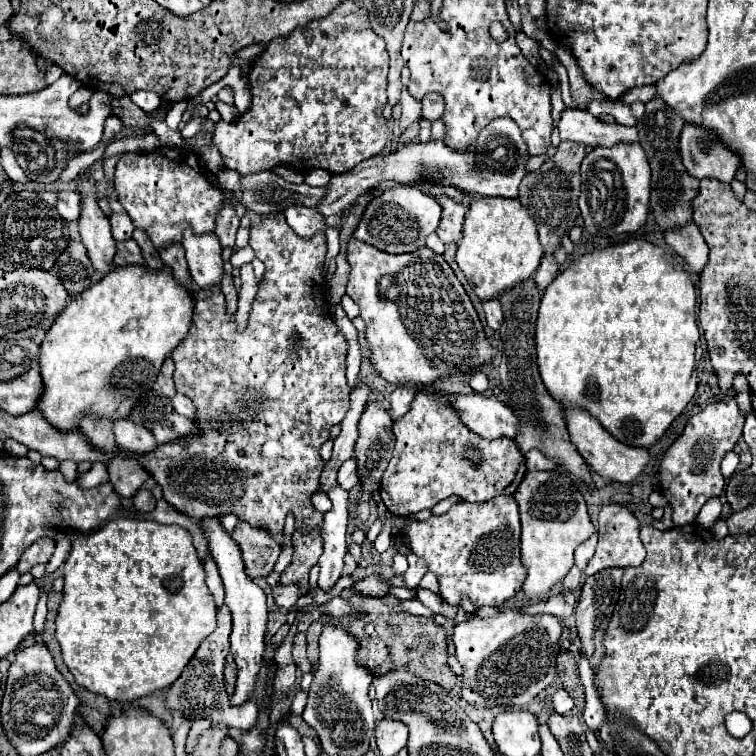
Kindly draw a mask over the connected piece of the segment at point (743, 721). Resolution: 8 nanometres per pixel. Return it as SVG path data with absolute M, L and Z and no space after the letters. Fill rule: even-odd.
M734 711L726 716L725 726L730 735L742 739L751 731L752 722L744 713Z

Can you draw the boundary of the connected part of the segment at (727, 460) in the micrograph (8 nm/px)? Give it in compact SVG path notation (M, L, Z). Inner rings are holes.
M732 451L732 453L728 453L726 457L724 457L724 461L722 461L722 475L724 477L730 477L734 471L736 471L736 467L738 467L738 455Z

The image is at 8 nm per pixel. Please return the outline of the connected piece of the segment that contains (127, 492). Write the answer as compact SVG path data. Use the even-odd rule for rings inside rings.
M116 457L114 461L108 463L108 473L110 473L110 483L114 485L120 497L132 497L150 477L148 471L140 467L138 461L122 457Z

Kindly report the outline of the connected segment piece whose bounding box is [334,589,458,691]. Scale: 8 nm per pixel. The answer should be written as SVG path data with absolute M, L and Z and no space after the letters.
M344 589L340 593L344 599L348 599L354 607L364 609L366 617L362 619L334 619L338 625L344 625L354 637L360 639L358 659L362 665L378 675L392 669L408 669L410 673L416 673L428 681L434 681L442 687L454 689L456 687L456 675L452 673L448 665L448 635L446 629L436 625L434 619L416 617L406 611L402 611L400 601L388 593L384 597L366 597L356 593L354 589Z

